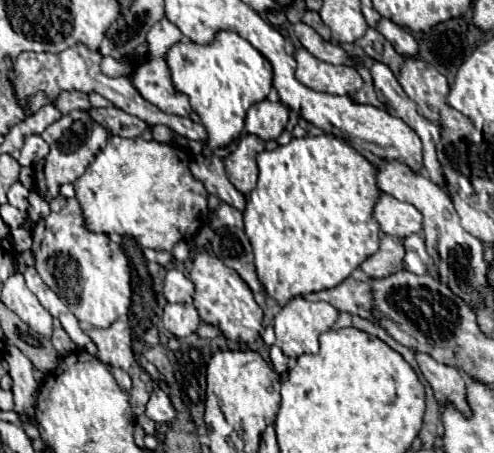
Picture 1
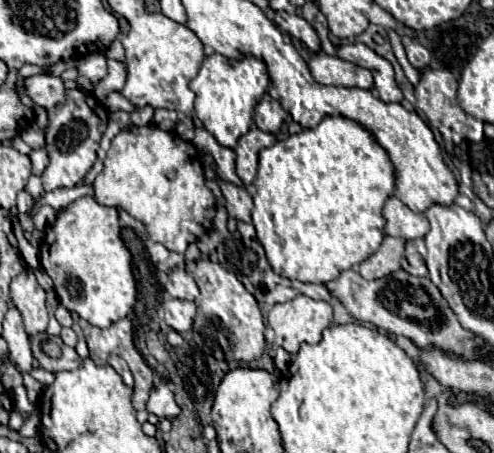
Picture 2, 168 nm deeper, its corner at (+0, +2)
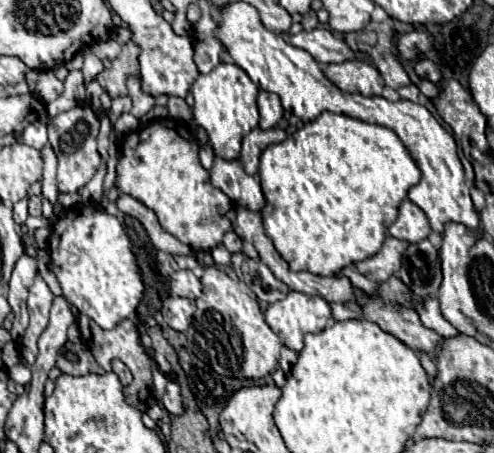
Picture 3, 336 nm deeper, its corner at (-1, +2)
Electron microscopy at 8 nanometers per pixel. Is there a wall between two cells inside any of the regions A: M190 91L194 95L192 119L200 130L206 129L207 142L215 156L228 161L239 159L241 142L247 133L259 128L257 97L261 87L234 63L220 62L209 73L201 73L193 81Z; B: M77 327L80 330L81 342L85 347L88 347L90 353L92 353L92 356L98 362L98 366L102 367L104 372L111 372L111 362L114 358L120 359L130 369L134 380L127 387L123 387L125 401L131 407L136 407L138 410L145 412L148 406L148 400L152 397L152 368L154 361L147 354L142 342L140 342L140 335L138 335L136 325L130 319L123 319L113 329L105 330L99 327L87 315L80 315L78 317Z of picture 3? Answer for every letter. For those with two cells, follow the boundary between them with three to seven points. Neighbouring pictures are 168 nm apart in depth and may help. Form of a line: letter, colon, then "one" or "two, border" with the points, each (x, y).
A: one
B: one

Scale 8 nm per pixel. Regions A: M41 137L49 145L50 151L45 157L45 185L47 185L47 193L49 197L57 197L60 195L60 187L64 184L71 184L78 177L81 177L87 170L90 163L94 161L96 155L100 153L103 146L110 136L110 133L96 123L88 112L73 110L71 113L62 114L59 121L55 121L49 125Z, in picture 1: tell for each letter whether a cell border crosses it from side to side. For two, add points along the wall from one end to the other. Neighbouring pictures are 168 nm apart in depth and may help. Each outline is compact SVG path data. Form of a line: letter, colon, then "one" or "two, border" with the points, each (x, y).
A: one

